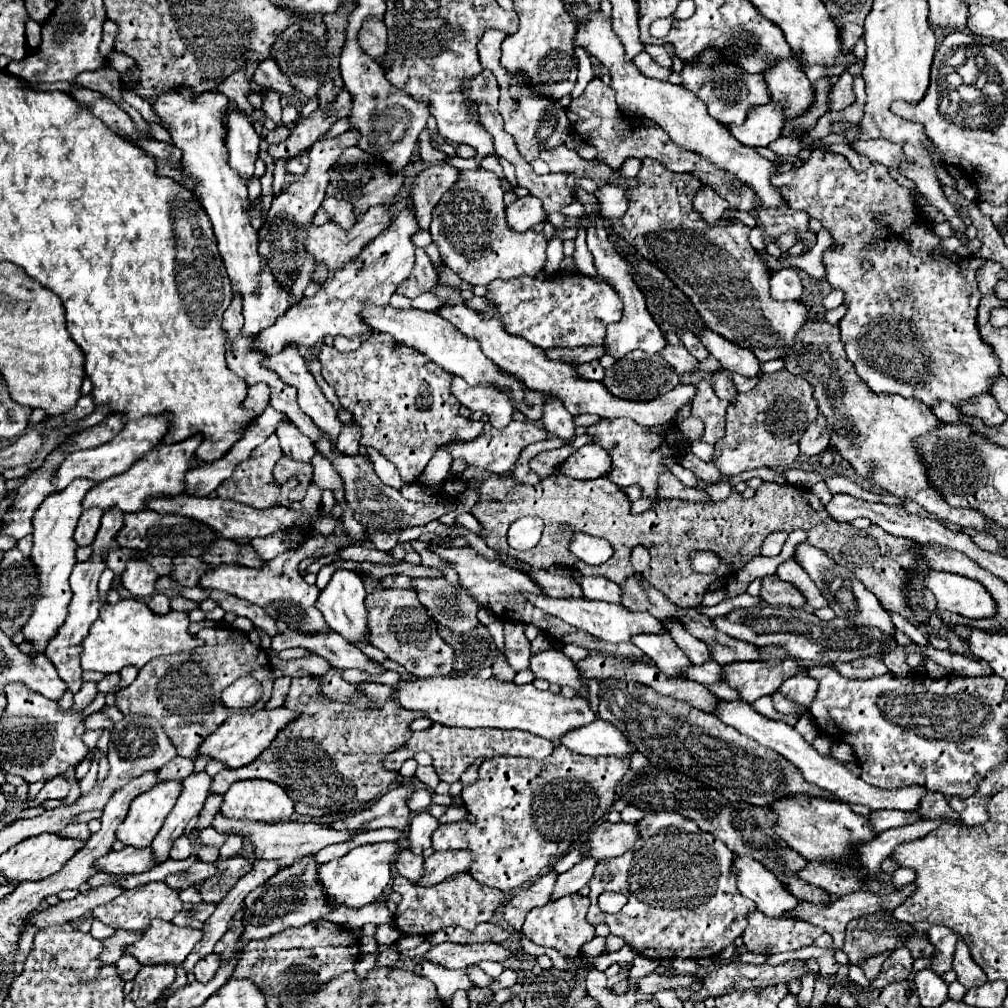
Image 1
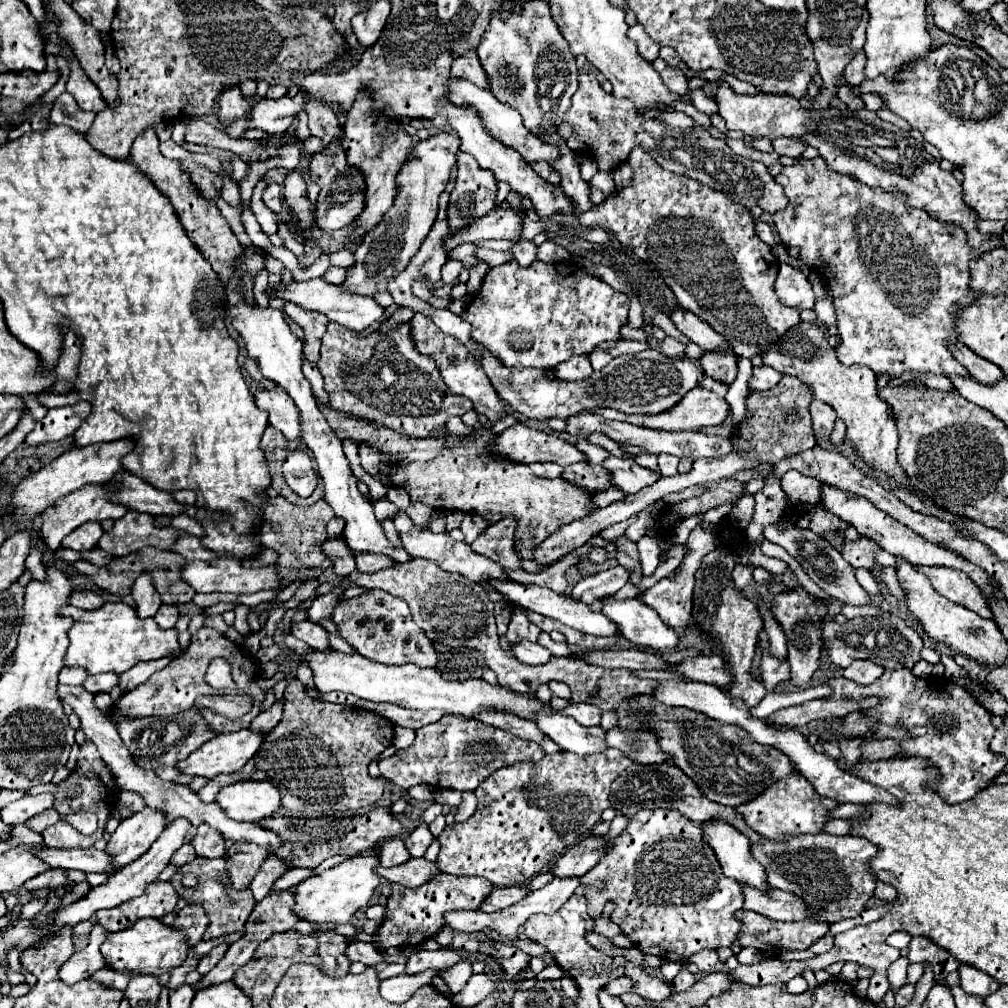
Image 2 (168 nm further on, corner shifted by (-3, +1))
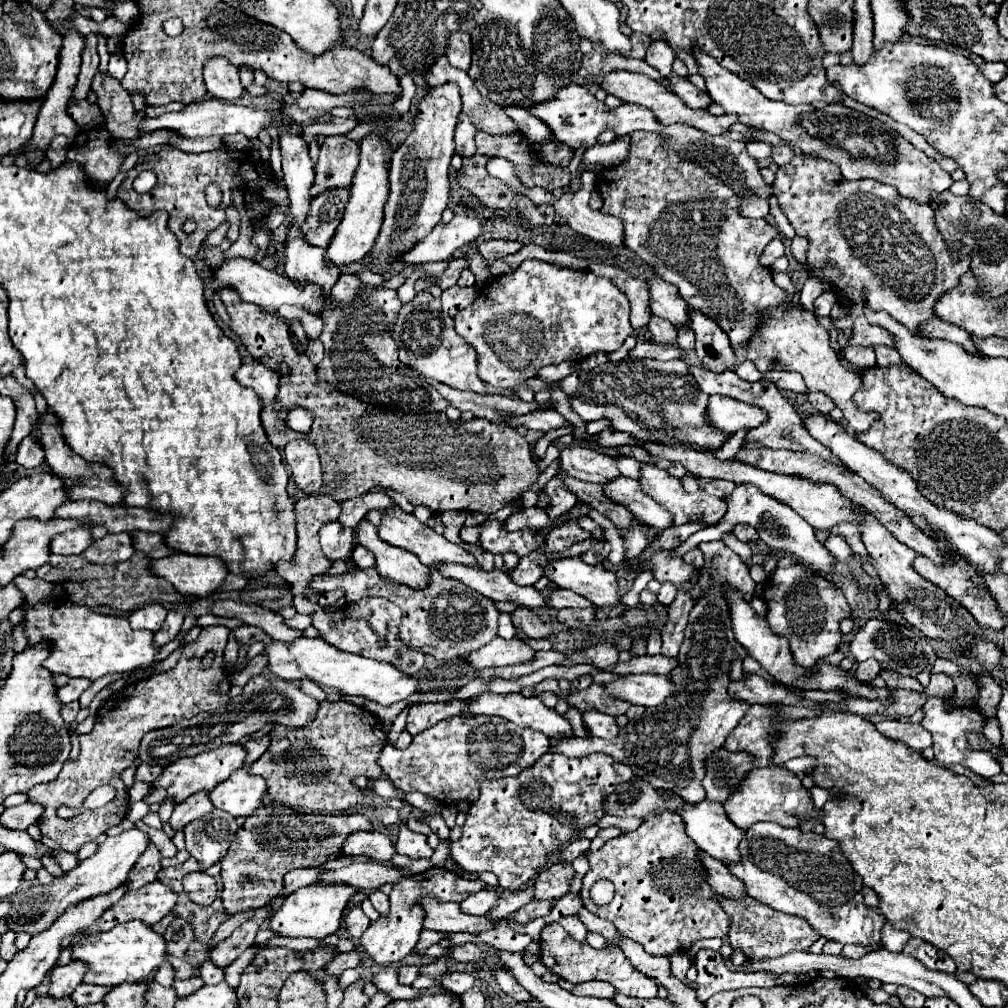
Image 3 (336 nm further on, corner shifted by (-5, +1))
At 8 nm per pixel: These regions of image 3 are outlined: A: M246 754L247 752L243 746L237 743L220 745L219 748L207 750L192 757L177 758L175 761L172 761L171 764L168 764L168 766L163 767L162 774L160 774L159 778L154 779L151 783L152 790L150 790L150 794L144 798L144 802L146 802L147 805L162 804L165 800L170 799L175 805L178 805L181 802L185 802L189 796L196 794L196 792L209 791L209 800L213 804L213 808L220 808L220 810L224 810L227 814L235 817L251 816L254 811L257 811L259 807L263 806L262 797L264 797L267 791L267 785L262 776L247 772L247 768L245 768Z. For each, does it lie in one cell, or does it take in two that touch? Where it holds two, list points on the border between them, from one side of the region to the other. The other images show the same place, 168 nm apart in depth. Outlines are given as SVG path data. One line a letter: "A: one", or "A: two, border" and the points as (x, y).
A: two, border (244, 767), (236, 769), (209, 791)

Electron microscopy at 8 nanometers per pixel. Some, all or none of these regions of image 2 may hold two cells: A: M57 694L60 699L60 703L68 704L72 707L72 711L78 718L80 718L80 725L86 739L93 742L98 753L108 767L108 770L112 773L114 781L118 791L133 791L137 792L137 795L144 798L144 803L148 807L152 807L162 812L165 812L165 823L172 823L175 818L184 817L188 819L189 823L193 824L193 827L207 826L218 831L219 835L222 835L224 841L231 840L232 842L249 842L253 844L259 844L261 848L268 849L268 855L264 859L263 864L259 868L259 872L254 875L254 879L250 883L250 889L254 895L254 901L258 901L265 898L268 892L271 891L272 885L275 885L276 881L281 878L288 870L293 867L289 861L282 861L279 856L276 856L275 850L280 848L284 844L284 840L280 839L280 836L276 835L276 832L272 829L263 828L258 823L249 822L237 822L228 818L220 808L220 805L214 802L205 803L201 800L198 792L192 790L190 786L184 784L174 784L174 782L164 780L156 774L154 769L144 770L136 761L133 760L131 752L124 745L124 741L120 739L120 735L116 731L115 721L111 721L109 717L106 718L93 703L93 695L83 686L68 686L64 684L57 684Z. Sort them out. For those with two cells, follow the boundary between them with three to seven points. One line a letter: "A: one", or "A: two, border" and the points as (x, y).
A: one

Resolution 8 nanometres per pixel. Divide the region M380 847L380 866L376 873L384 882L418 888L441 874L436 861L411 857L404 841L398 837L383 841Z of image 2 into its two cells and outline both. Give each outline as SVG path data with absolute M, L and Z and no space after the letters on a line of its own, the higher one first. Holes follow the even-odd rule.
M398 837L383 841L380 847L380 866L383 866L383 868L400 866L411 858L404 841Z
M411 857L400 866L392 868L379 866L376 873L384 882L389 882L391 885L397 883L403 884L408 888L418 888L428 883L433 877L438 877L441 874L441 870L436 861L426 860L423 857Z

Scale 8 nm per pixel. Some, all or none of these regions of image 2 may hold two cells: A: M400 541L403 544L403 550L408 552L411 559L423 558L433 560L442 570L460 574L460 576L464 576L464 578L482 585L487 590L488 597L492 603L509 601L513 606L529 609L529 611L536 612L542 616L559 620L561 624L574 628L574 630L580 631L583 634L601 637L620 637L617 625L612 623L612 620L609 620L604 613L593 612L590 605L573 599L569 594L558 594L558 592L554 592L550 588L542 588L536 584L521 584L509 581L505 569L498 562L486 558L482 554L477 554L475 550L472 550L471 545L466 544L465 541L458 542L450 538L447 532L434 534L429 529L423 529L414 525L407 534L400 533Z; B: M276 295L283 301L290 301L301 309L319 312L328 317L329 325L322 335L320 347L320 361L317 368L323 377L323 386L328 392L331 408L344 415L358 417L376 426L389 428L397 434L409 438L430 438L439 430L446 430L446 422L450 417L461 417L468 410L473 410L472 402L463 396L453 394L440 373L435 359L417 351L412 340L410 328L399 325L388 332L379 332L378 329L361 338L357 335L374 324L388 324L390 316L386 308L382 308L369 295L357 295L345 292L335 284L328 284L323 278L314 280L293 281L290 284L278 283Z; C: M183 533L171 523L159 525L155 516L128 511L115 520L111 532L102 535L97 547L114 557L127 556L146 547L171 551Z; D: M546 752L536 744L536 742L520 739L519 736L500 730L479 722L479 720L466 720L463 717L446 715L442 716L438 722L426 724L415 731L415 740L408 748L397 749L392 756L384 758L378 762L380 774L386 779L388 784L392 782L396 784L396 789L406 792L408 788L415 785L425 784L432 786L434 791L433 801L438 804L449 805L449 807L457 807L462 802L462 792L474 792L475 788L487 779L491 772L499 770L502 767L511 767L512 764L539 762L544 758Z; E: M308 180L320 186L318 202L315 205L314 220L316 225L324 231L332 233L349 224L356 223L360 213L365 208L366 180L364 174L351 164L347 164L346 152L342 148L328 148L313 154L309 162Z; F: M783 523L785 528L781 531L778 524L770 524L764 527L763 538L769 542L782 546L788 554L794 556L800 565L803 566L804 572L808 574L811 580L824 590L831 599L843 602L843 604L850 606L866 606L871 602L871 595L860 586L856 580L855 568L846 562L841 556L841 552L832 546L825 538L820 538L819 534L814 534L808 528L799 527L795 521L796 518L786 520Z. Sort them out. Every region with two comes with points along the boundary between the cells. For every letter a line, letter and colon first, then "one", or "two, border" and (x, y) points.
A: two, border (508, 581), (503, 579), (490, 579), (488, 581), (507, 600)
B: two, border (330, 324), (338, 324), (354, 329), (357, 332)
C: one
D: two, border (435, 789), (437, 787), (447, 787), (456, 789), (461, 793)
E: one
F: one

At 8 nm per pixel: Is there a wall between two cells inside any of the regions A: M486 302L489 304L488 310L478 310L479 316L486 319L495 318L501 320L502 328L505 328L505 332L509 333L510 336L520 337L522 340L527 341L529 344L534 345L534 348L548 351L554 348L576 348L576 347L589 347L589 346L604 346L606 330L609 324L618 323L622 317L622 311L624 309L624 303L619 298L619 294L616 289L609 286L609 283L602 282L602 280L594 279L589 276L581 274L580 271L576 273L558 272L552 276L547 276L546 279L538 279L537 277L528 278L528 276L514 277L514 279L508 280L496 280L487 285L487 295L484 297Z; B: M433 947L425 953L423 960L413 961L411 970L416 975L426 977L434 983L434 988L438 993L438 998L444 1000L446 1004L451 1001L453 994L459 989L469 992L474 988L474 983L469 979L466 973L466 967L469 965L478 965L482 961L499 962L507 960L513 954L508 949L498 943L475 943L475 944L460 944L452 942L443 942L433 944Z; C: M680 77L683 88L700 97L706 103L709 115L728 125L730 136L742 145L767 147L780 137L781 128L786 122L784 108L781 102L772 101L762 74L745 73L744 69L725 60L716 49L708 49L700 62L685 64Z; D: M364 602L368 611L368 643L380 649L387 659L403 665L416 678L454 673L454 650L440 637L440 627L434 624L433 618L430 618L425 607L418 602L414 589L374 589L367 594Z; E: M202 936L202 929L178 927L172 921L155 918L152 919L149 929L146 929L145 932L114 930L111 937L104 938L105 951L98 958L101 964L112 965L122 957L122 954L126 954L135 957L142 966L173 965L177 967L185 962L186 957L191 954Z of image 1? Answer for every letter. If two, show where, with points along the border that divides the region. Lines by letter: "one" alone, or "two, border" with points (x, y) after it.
A: one
B: two, border (423, 960), (426, 959), (430, 963), (440, 964), (446, 968), (465, 969)
C: two, border (771, 101), (753, 105), (747, 111), (743, 122), (728, 126)
D: one
E: two, border (142, 932), (139, 937), (121, 951), (122, 953)

